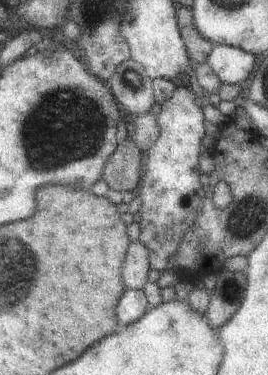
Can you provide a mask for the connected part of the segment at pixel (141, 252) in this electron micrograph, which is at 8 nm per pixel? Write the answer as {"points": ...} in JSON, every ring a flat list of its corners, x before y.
{"points":[[140,242,130,243,129,256,125,262,124,277,127,289,142,291,151,270,148,249]]}

